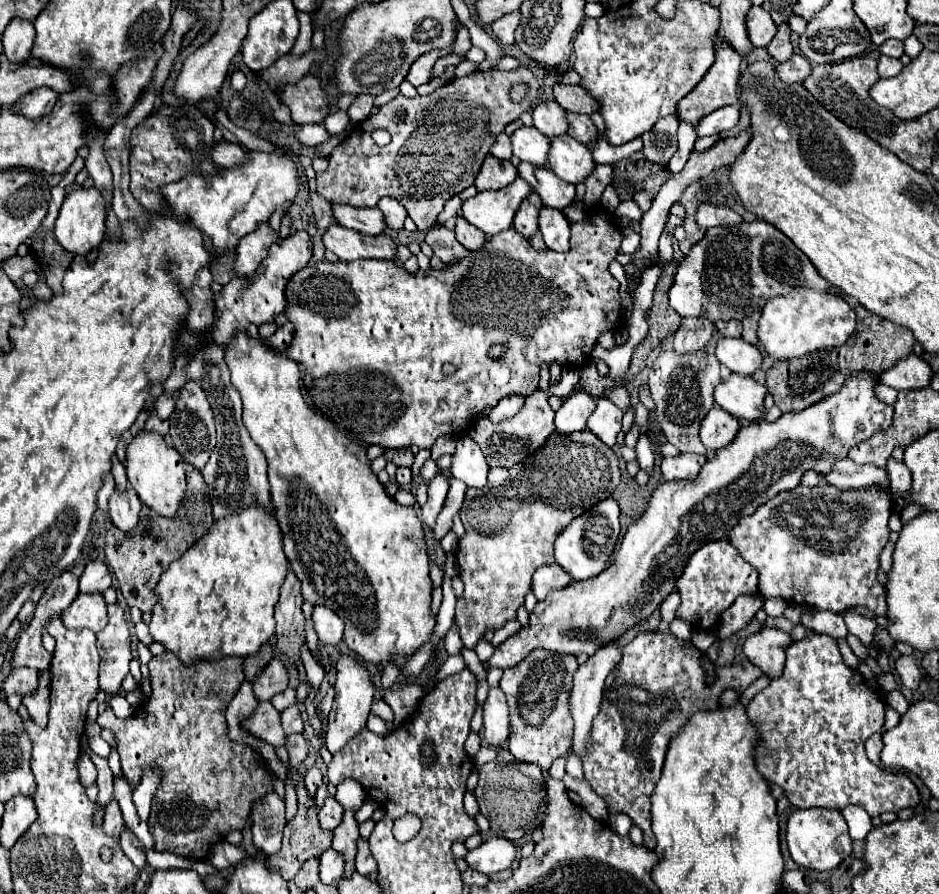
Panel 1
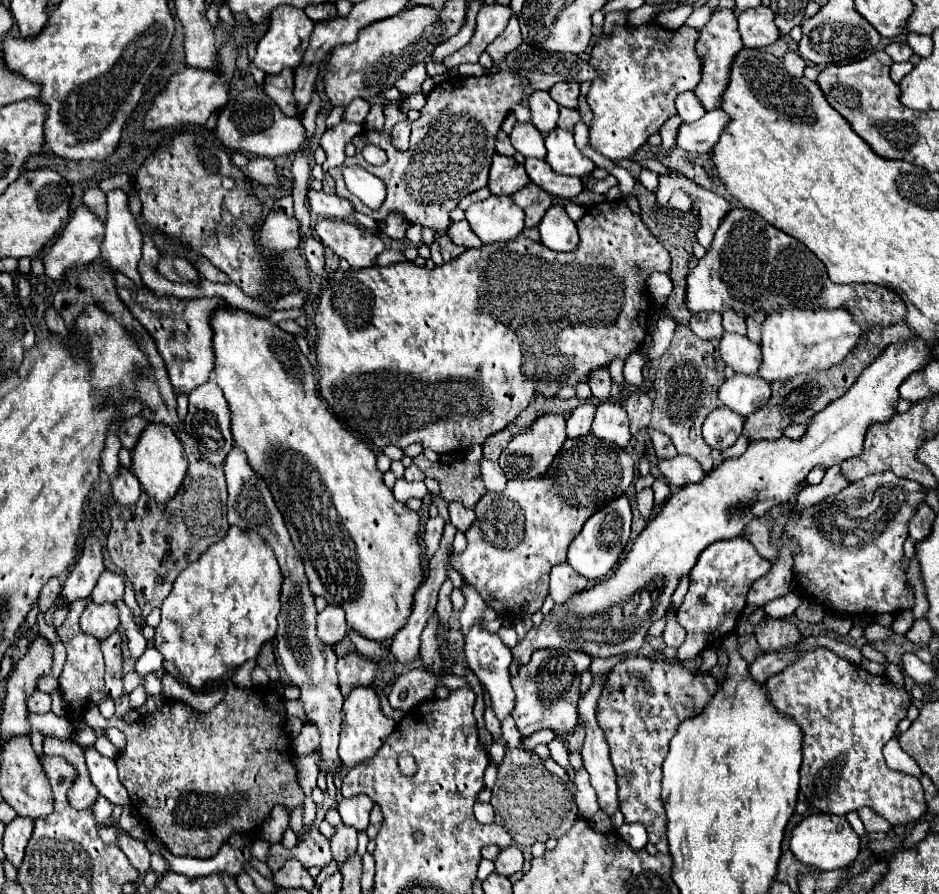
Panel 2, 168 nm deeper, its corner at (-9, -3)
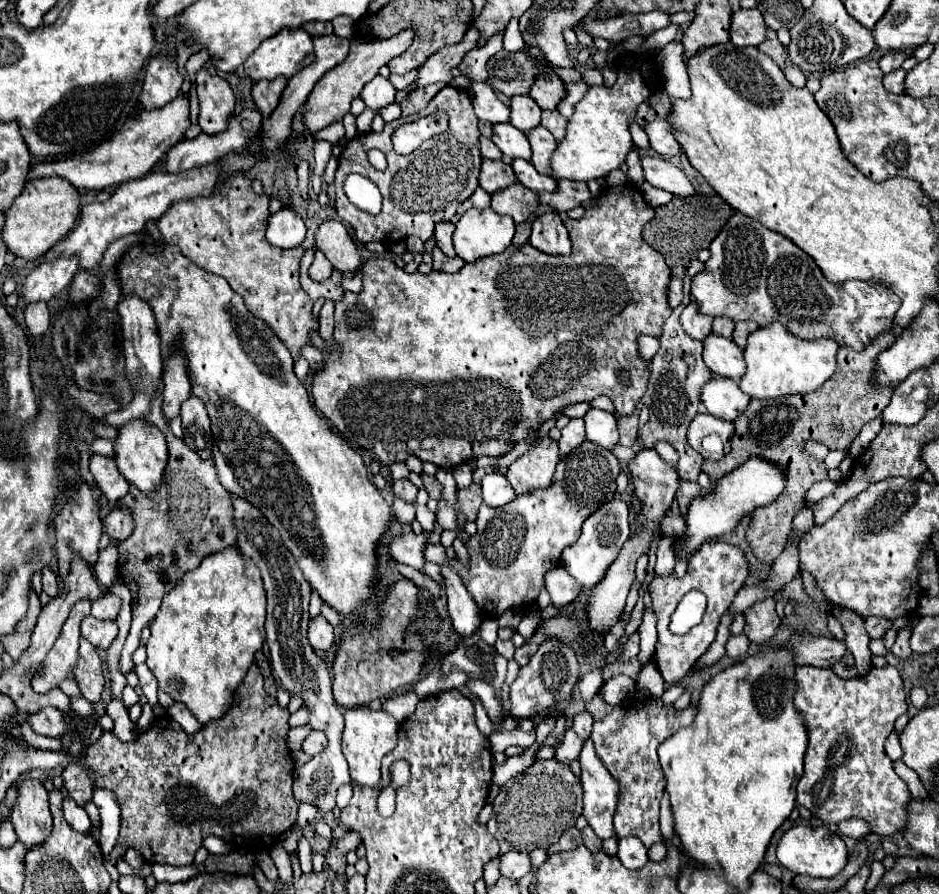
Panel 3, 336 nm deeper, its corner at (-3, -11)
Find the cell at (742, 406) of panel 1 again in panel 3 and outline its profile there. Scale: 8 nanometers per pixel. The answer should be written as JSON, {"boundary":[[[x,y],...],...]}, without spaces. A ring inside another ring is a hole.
{"boundary":[[[729,378],[709,380],[701,392],[701,400],[711,416],[717,416],[721,420],[733,422],[751,402],[751,396],[745,396],[741,392],[739,384]]]}

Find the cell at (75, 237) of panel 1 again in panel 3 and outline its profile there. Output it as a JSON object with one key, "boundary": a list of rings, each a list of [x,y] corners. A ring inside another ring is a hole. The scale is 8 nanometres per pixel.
{"boundary":[[[75,256],[71,258],[57,258],[51,262],[41,262],[25,280],[21,288],[21,296],[27,302],[49,302],[53,296],[57,296],[61,290],[65,290],[75,272],[79,270],[79,260]]]}

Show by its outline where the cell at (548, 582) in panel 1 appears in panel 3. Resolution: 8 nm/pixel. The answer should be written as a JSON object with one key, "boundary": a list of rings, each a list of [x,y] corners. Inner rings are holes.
{"boundary":[[[557,566],[545,574],[545,588],[547,588],[555,608],[563,608],[563,606],[571,604],[581,592],[581,586],[577,584],[577,580],[573,580],[569,576],[569,572],[561,566]]]}

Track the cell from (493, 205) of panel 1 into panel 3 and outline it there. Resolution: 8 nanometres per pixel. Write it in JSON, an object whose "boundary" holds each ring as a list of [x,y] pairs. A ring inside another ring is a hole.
{"boundary":[[[469,208],[457,222],[453,246],[465,262],[475,262],[477,258],[505,252],[513,234],[515,222],[509,216],[501,216],[491,208]]]}

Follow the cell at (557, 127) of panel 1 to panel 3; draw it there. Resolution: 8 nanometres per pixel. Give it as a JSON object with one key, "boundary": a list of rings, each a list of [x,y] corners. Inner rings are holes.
{"boundary":[[[515,96],[511,100],[511,124],[521,132],[529,132],[541,124],[541,108],[529,96]]]}

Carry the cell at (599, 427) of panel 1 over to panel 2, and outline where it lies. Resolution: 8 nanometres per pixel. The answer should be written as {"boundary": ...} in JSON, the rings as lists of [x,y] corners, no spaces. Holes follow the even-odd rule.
{"boundary":[[[605,402],[597,406],[595,412],[595,420],[593,420],[593,430],[595,436],[615,442],[621,448],[625,448],[631,440],[629,434],[629,416],[625,412],[623,406],[613,404],[613,402]]]}

